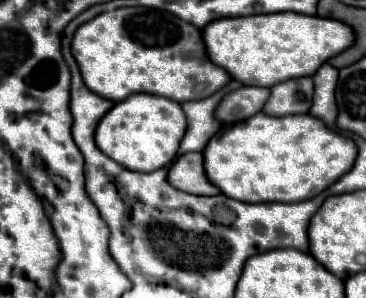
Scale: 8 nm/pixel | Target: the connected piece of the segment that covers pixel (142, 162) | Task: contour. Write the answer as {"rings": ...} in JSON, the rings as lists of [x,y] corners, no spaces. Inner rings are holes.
{"rings":[[[129,95],[123,103],[113,105],[113,109],[107,111],[107,115],[103,115],[95,131],[95,141],[97,141],[97,147],[107,157],[111,157],[113,161],[121,163],[131,171],[157,171],[169,165],[177,157],[177,149],[185,131],[187,131],[187,119],[179,103],[163,97],[155,97],[155,95]]]}

